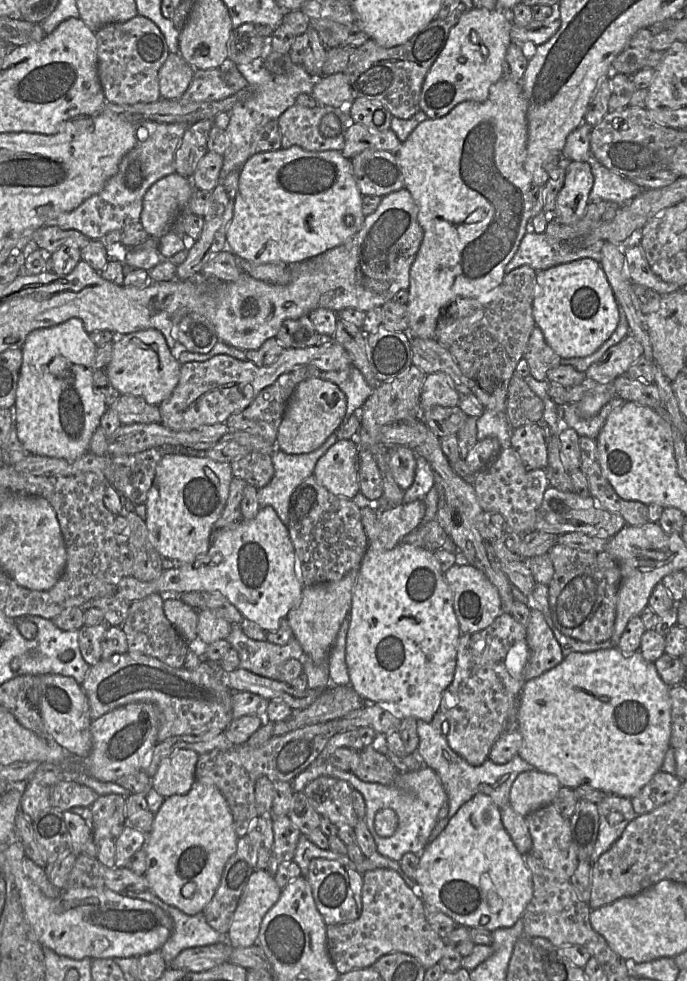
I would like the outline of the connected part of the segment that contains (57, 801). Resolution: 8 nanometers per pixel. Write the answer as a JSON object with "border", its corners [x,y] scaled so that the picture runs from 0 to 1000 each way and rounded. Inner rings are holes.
{"border":[[[90,795],[73,802],[73,821],[90,828],[106,822],[132,823],[144,811],[128,801],[103,795]]]}

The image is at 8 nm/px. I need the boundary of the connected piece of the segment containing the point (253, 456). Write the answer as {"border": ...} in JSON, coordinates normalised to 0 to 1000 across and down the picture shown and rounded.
{"border":[[[362,461],[335,472],[339,486],[355,489],[373,498],[386,496],[399,485],[399,476],[392,463]]]}

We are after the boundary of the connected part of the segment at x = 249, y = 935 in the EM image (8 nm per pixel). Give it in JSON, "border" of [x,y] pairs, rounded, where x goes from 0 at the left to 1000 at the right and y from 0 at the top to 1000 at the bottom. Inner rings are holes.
{"border":[[[370,887],[341,929],[330,959],[339,966],[376,962],[384,933],[405,918],[410,906],[389,887]]]}

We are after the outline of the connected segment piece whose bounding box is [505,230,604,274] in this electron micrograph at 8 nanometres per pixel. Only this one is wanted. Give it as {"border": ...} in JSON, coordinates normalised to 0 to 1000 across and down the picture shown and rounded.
{"border":[[[769,234],[750,260],[737,270],[735,279],[761,270],[771,271],[782,277],[847,263],[873,267],[878,247],[869,246],[853,253],[836,252],[822,247],[801,246],[793,238]]]}

